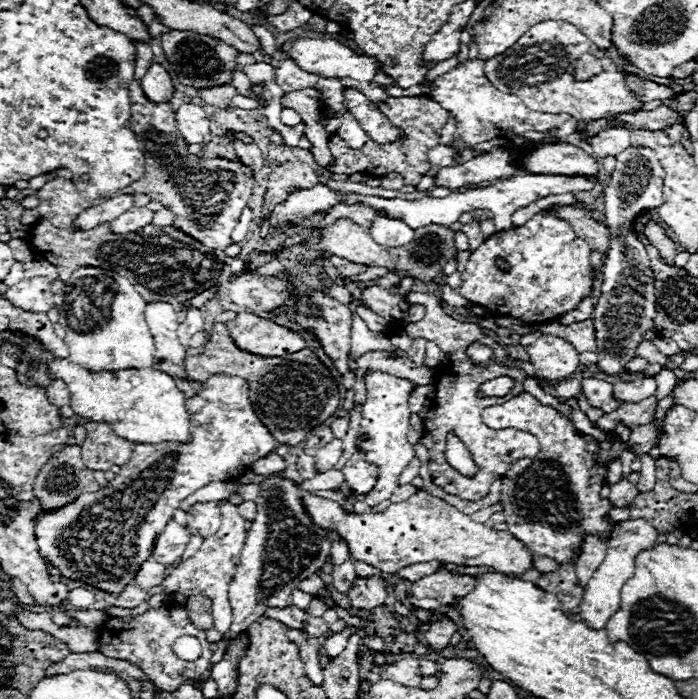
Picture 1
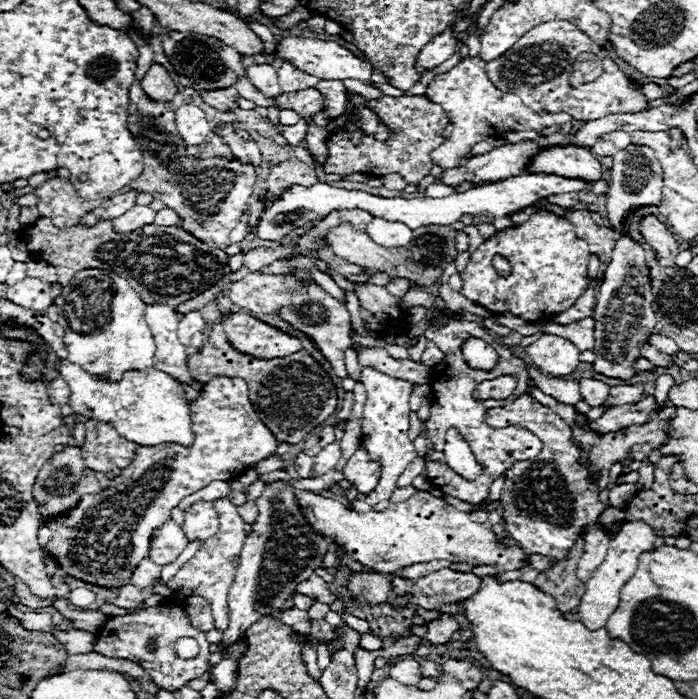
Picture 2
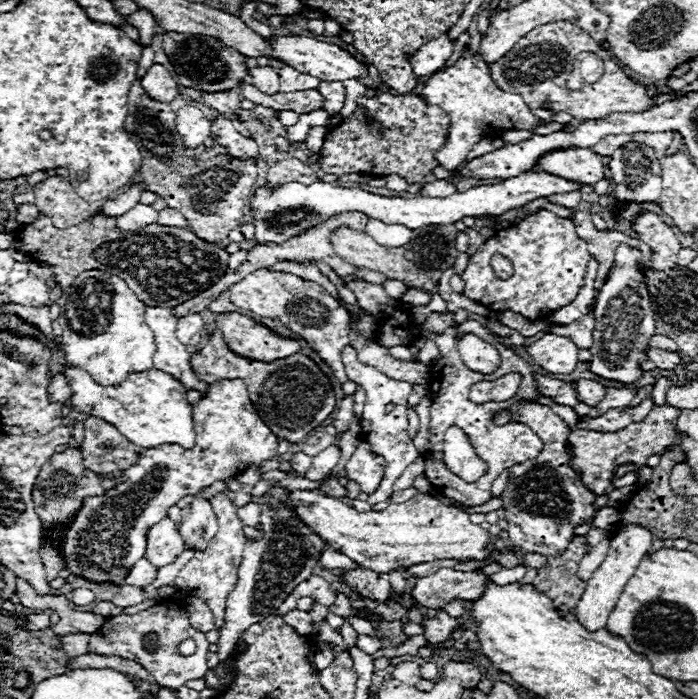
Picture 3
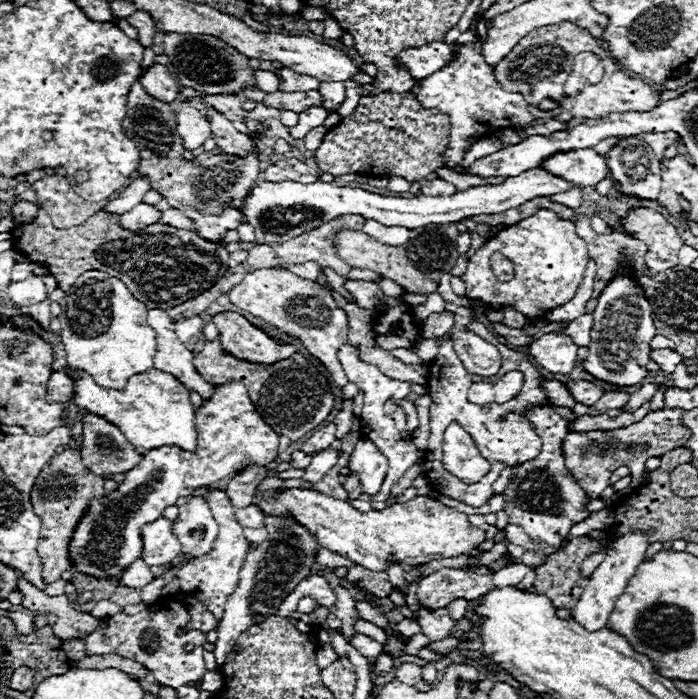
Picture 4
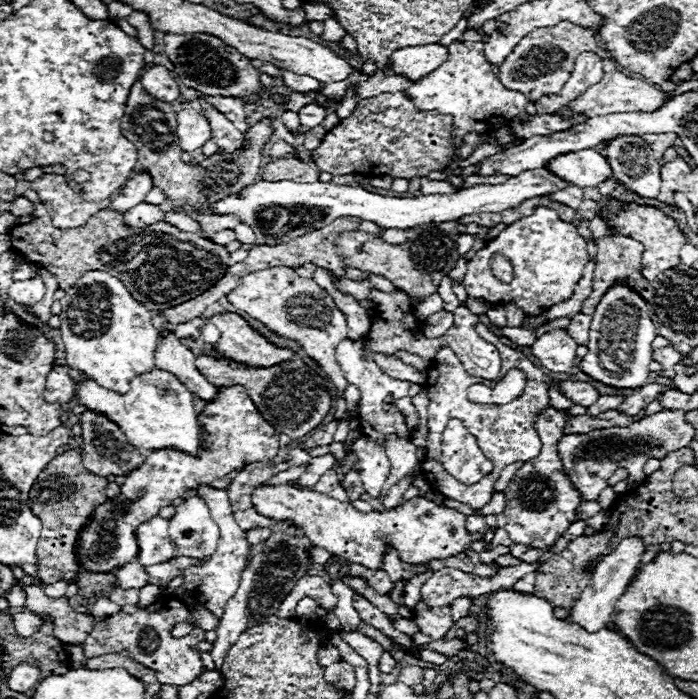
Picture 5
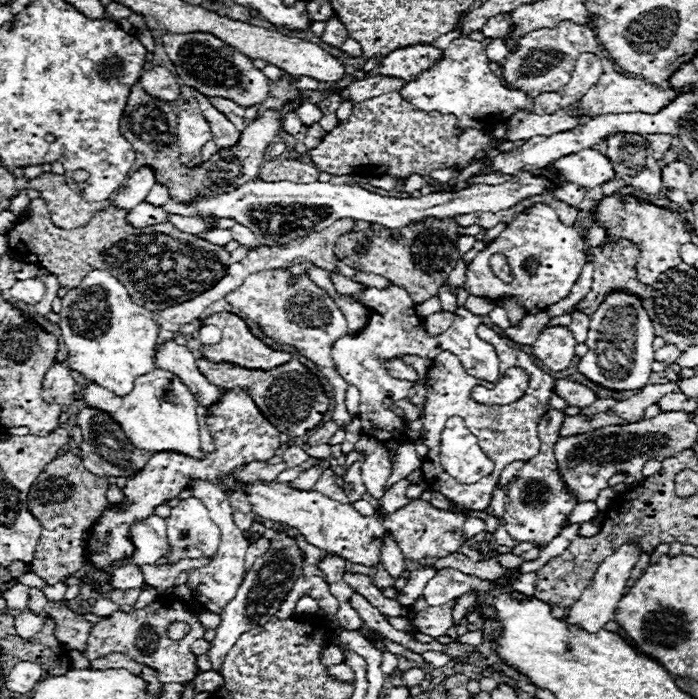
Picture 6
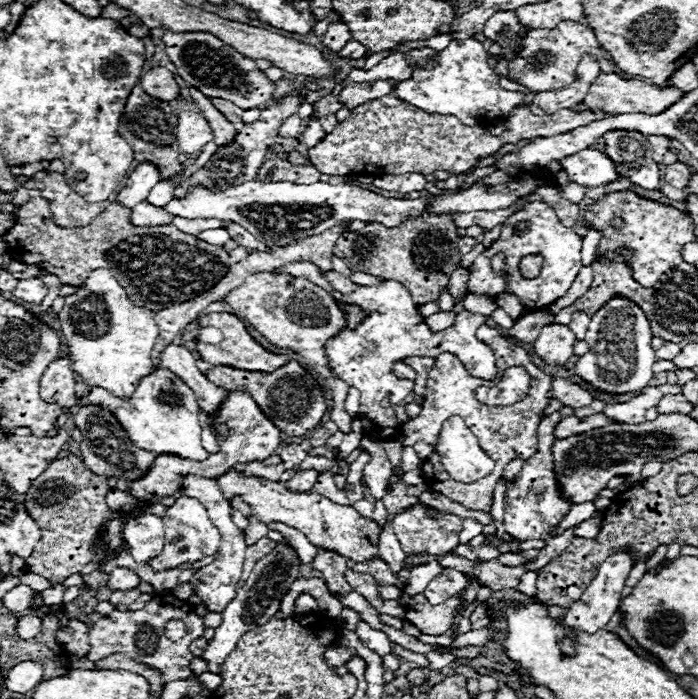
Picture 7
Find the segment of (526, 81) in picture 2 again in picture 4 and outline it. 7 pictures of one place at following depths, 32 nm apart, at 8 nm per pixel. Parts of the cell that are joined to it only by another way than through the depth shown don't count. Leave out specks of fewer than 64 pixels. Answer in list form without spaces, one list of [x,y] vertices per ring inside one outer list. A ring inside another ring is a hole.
[[[572,22],[542,26],[524,36],[514,46],[514,50],[498,66],[494,66],[494,76],[502,84],[502,88],[506,88],[508,92],[522,92],[522,96],[526,96],[526,102],[536,106],[542,98],[562,98],[564,82],[572,72],[574,56],[580,52],[594,52],[602,58],[602,52],[606,50],[588,30]],[[604,56],[602,62],[604,62],[604,78],[598,84],[580,92],[578,96],[564,100],[564,104],[560,106],[562,110],[568,110],[576,118],[594,118],[612,112],[650,112],[652,108],[660,106],[660,92],[656,88],[652,88],[642,80],[626,76],[610,56]]]

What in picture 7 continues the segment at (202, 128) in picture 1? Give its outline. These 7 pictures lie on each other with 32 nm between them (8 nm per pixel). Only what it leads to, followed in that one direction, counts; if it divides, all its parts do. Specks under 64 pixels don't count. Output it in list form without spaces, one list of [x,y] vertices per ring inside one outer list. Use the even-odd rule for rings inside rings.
[[[180,112],[178,114],[178,148],[180,154],[196,154],[214,140],[214,134],[200,112]]]

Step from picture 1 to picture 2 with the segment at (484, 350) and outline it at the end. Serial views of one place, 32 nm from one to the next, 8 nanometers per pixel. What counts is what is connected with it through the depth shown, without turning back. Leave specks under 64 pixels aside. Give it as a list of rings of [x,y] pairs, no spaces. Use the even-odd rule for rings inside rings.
[[[468,338],[462,346],[462,352],[470,368],[492,370],[498,364],[498,352],[480,338]]]

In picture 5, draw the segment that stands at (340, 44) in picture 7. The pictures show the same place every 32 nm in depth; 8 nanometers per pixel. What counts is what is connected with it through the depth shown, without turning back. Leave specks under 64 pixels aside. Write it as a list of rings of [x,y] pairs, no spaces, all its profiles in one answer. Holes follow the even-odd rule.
[[[328,18],[328,20],[324,22],[324,34],[322,34],[322,40],[340,44],[344,36],[346,36],[346,30],[340,26],[340,22],[338,22],[336,18]]]

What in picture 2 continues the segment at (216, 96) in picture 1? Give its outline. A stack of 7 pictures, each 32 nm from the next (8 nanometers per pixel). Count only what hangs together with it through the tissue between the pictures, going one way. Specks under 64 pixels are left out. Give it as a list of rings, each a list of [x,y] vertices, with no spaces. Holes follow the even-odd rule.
[[[224,88],[224,90],[216,90],[216,92],[200,92],[200,96],[204,98],[204,102],[220,112],[230,112],[234,108],[238,108],[236,98],[238,92],[236,88]]]

